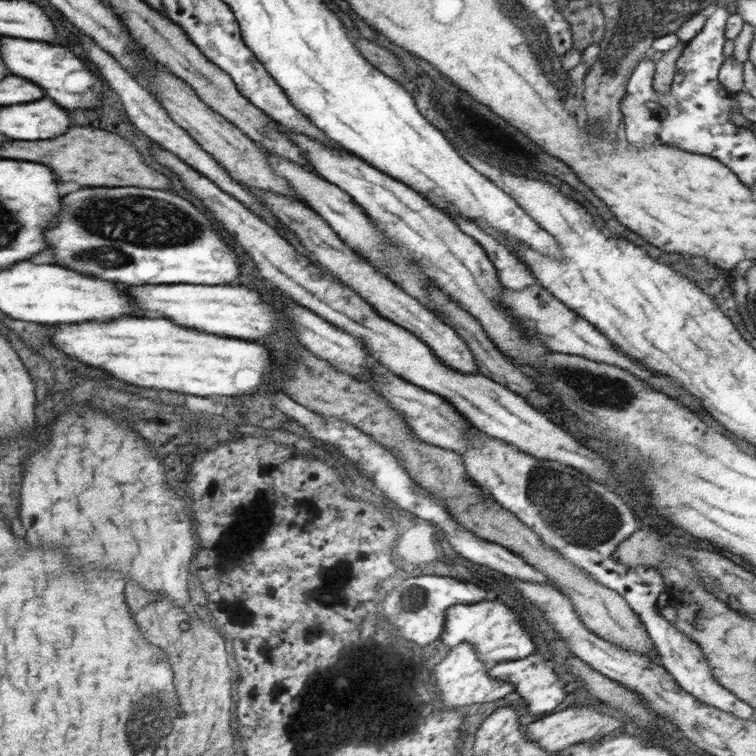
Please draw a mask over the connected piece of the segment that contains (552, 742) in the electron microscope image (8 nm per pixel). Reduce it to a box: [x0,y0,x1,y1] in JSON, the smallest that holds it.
[525,706,612,754]

